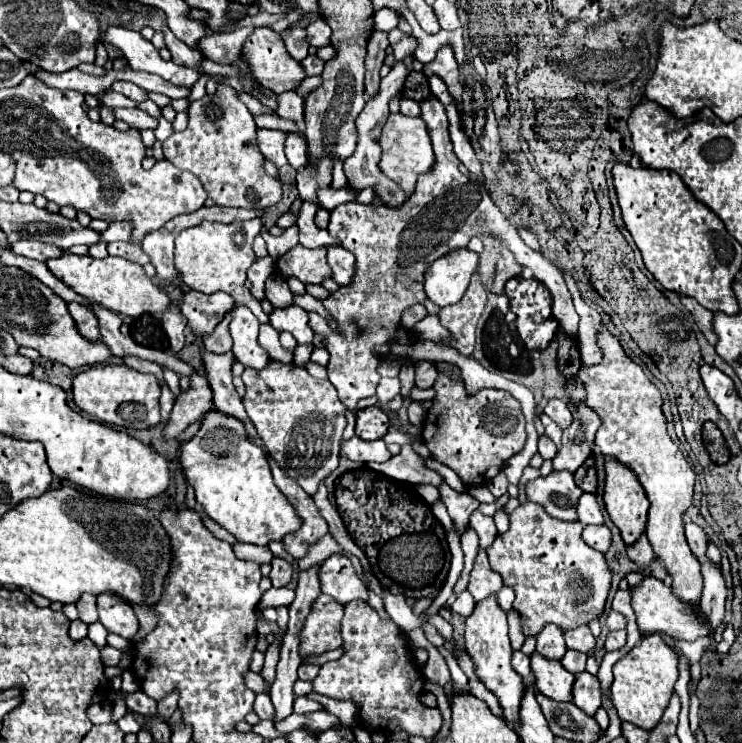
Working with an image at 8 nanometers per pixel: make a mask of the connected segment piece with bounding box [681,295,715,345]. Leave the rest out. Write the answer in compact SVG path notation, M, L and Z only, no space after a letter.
M681 295L681 303L683 303L683 305L687 307L687 311L695 317L695 323L697 323L697 327L701 329L701 333L705 335L705 339L707 339L711 345L715 345L715 335L713 335L713 325L711 325L713 313L711 313L709 309L701 307L695 299L685 297L685 295Z

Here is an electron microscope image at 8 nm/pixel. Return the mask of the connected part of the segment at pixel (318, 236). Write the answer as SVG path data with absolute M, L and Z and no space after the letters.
M309 201L303 203L299 219L297 219L297 227L299 227L299 243L305 247L323 247L323 245L339 245L337 239L329 239L325 229L319 229L315 225L315 211L317 207Z

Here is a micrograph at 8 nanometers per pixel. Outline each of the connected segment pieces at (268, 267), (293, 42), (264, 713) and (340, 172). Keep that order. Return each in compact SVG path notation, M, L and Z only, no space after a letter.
M261 257L261 259L255 259L255 263L251 265L249 269L249 281L253 283L251 287L251 293L257 297L257 299L263 299L265 297L265 279L275 271L275 261L273 257Z
M293 29L291 33L287 33L285 35L285 47L287 47L287 51L289 51L289 55L293 57L293 59L297 59L297 61L301 61L301 59L305 59L307 57L307 49L309 49L309 43L305 41L305 29Z
M257 695L255 703L253 703L253 711L259 715L259 719L275 719L275 711L273 711L273 703L267 695Z
M335 161L335 167L333 167L332 172L332 182L331 187L333 189L343 189L347 185L347 178L345 176L341 161Z

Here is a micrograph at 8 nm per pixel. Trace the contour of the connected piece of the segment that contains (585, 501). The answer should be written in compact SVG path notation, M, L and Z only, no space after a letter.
M583 493L583 495L579 497L577 515L579 515L579 521L581 521L583 525L603 523L603 515L601 515L601 509L599 509L597 499L595 499L593 493Z

